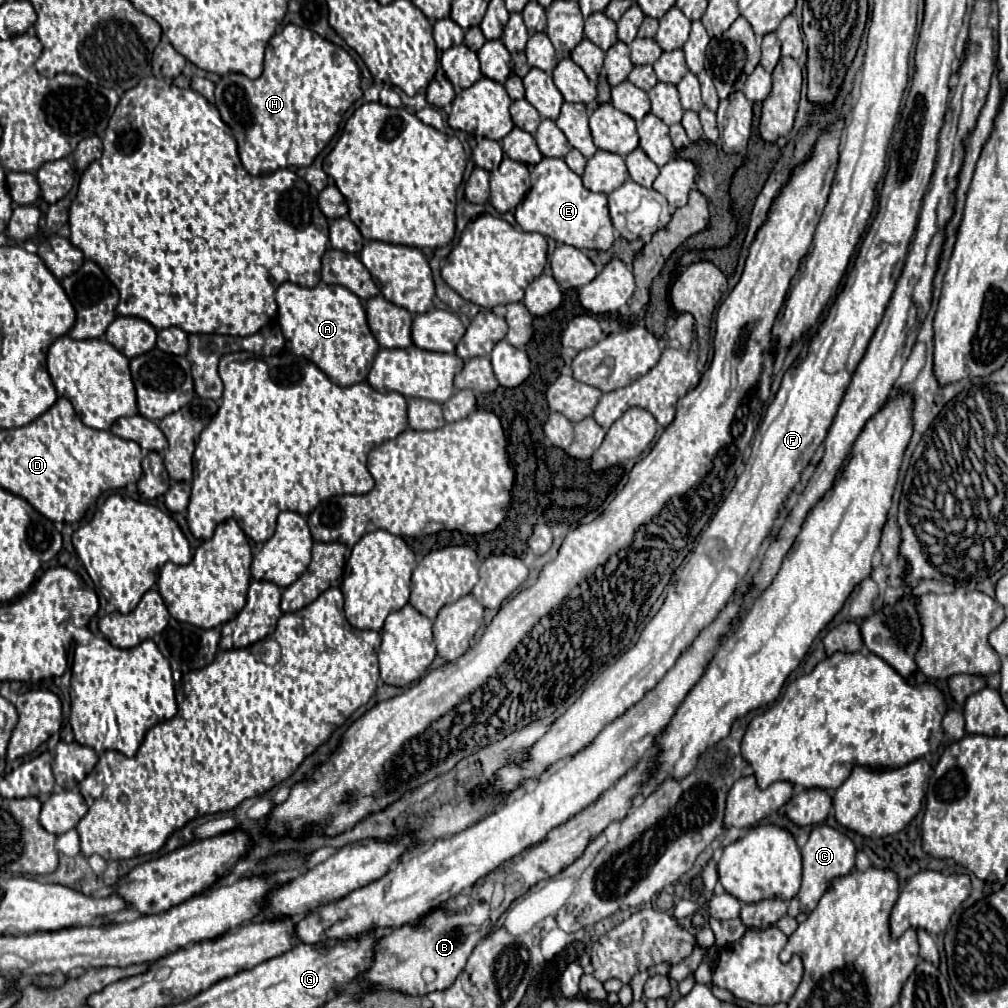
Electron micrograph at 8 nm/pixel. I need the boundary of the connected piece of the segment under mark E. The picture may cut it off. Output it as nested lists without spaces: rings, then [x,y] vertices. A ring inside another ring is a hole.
[[[543,158],[531,168],[531,190],[517,206],[515,220],[525,232],[539,232],[579,250],[609,250],[615,240],[607,196],[589,192],[561,158]]]

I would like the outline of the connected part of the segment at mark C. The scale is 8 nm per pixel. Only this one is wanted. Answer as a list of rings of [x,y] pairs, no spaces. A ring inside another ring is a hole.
[[[815,826],[809,834],[807,844],[801,848],[803,856],[803,884],[797,894],[801,912],[811,912],[817,906],[817,900],[829,890],[829,884],[837,876],[847,876],[855,868],[855,844],[843,834],[829,826]]]

